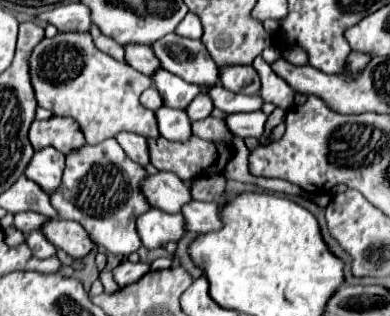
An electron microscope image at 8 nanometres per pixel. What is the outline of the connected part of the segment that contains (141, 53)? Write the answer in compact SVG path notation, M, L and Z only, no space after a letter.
M124 46L124 52L126 52L124 58L126 58L128 66L132 66L134 70L138 70L146 76L152 76L154 70L160 68L160 62L154 56L150 46Z

